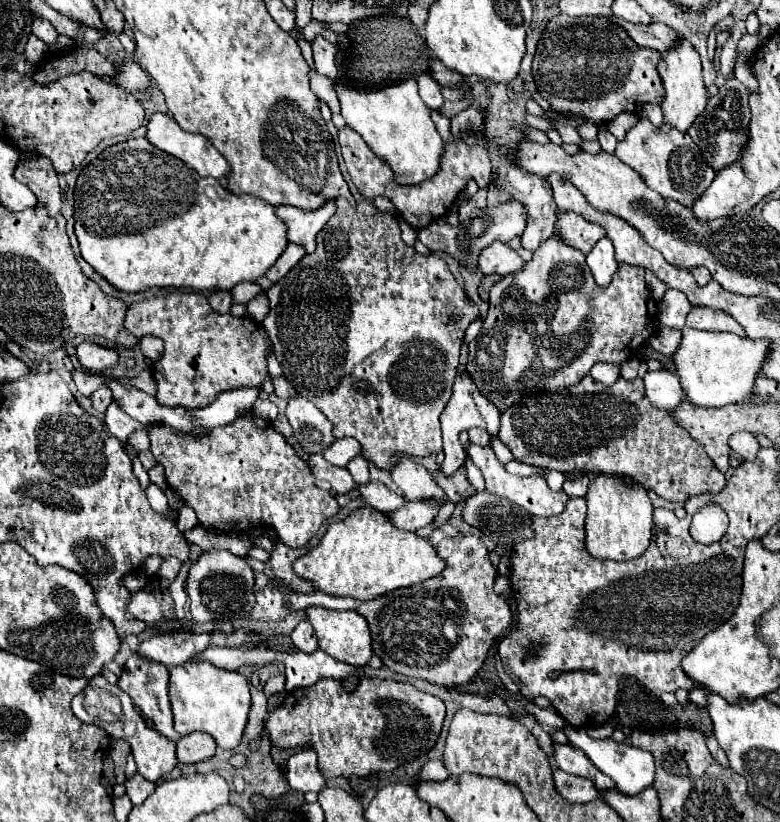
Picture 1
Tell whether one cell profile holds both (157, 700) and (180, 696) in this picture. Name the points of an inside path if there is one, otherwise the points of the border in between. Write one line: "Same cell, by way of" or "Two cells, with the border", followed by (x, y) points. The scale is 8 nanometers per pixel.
Two cells, with the border (169, 667), (168, 697), (170, 698), (175, 730), (177, 730), (177, 732), (182, 737)

